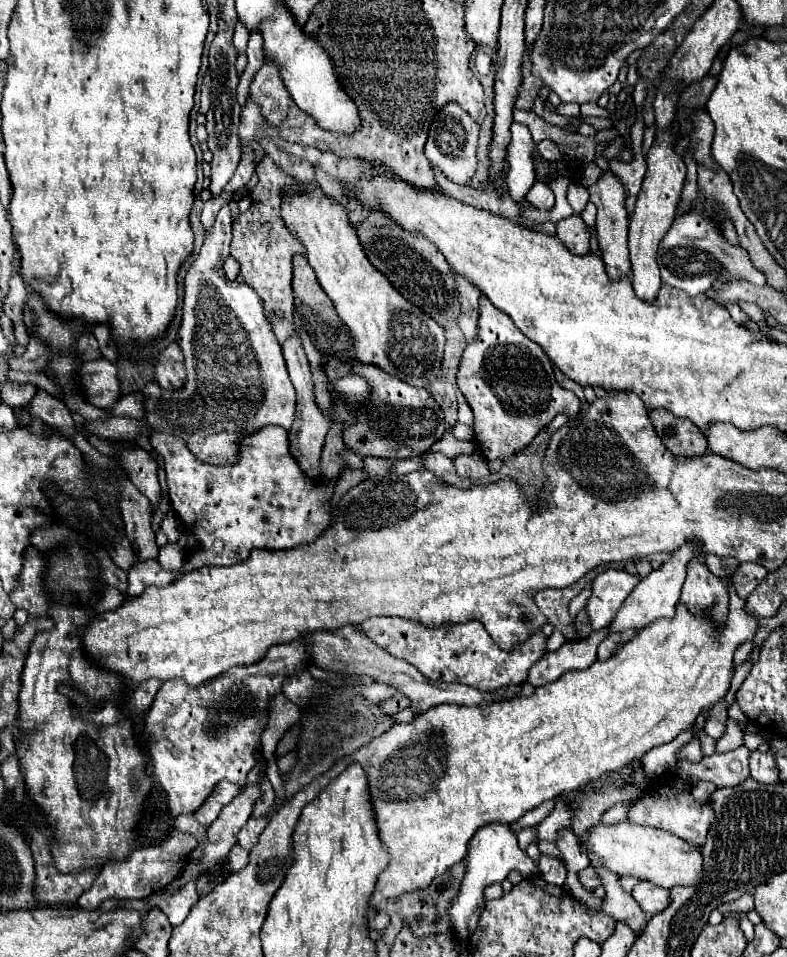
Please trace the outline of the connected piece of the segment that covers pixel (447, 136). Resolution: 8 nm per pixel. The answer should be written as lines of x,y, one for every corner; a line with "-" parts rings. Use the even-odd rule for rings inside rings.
446,103
432,121
432,127
428,131
428,143
424,145
424,153
428,161
434,167
438,167
450,181
468,185
478,163
476,145
478,145
478,123
458,103

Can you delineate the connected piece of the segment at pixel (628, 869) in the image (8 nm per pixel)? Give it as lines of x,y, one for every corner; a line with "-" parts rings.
628,821
616,823
612,827
606,827
602,823
594,825
586,839
580,839
580,845
584,851
596,853
604,865
618,873
618,875
632,875
640,881
652,881
658,887
686,887
696,885
702,879
704,865
700,849
694,845
688,845
688,841
656,827
644,827
644,825
632,825

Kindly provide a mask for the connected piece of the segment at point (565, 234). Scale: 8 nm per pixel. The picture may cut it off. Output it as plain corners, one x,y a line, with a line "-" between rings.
568,217
556,223
556,237
576,255
586,255
590,251
590,233
580,217

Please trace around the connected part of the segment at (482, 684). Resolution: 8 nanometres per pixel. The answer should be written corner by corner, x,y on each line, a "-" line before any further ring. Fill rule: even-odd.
372,617
362,623
362,631
390,655
416,665
428,679
466,683
470,687
480,687
482,691
496,691
506,685
524,683
528,669
546,653
546,635
542,633
530,635
528,641
512,647
510,651
502,651
480,621
452,623
430,629
398,617

